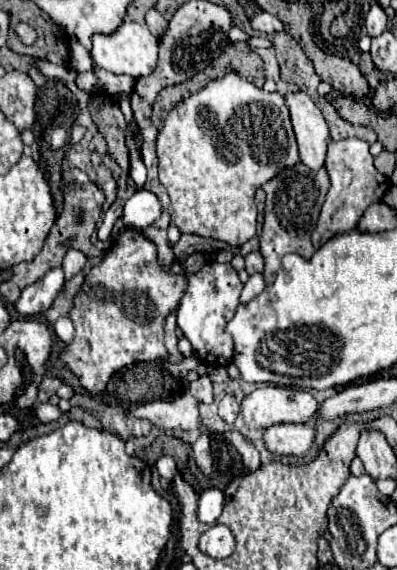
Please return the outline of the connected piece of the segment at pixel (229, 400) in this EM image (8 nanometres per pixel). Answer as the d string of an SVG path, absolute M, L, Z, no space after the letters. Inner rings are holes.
M225 395L225 397L219 401L219 417L221 417L225 423L233 425L235 419L237 419L237 415L239 415L239 403L237 403L237 399L235 399L233 395Z

